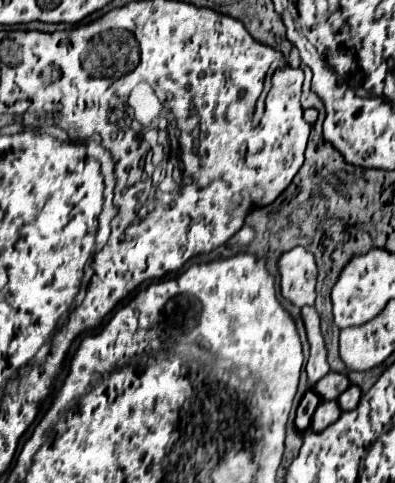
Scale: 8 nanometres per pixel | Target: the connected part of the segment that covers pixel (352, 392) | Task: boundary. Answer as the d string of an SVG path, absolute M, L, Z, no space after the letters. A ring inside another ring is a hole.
M350 386L346 392L340 394L340 398L336 402L338 402L338 406L342 410L354 410L358 406L358 400L360 400L360 388L358 386Z

